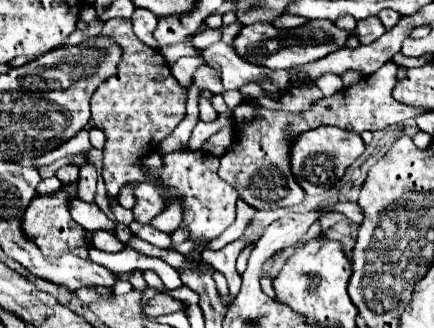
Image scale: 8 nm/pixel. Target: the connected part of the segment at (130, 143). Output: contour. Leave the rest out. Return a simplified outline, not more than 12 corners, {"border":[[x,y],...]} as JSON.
{"border":[[131,19],[101,31],[123,49],[91,97],[107,135],[107,195],[149,181],[141,161],[185,119],[187,89]]}

